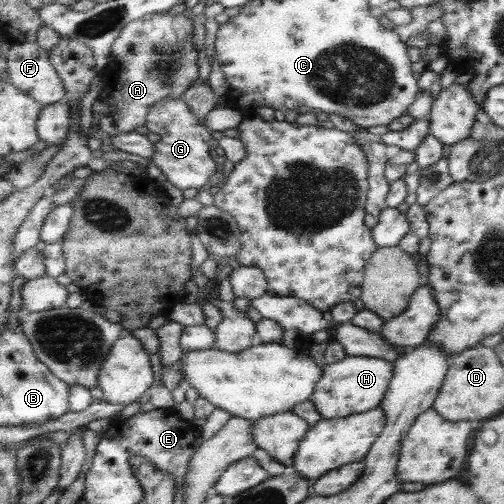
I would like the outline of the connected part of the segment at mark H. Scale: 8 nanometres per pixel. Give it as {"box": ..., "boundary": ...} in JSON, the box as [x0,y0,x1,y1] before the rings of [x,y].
{"box":[310,355,395,419],"boundary":[[[349,355],[339,362],[326,364],[324,372],[321,382],[317,382],[315,392],[310,398],[323,419],[361,414],[377,408],[395,376],[392,361]]]}

